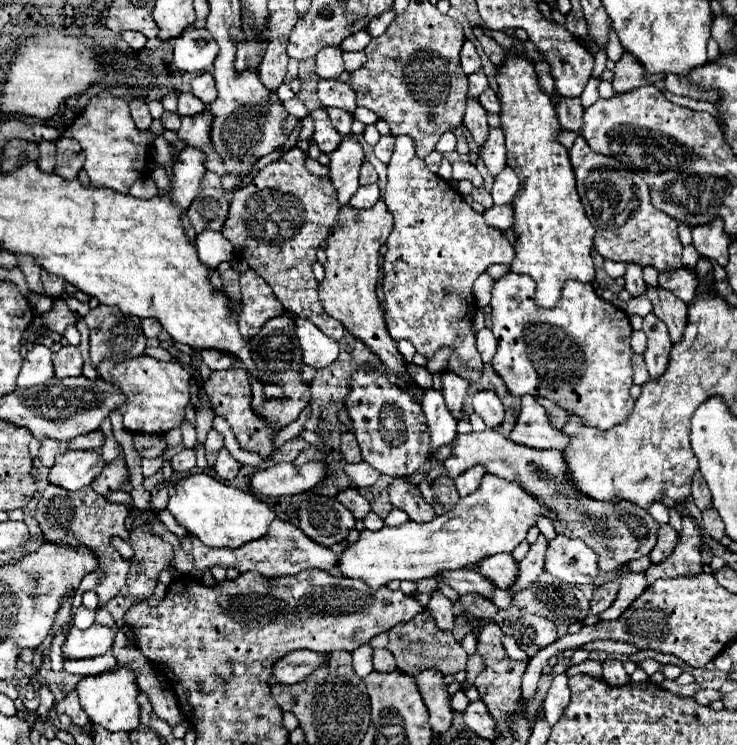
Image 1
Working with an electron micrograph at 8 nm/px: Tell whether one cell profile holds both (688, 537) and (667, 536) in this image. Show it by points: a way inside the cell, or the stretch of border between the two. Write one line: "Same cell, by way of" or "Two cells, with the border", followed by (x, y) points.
Two cells, with the border (653, 563), (662, 562), (663, 560), (665, 560), (667, 556), (669, 556), (669, 554), (672, 552), (672, 549), (677, 545), (678, 533)

